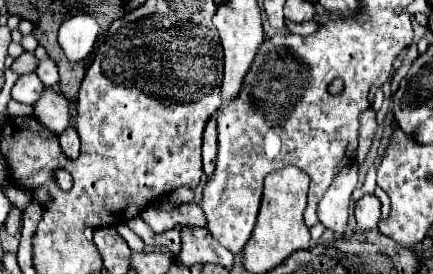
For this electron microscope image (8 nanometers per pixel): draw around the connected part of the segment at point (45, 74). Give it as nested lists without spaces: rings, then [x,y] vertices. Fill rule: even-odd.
[[[50,58],[40,62],[40,66],[36,68],[36,74],[44,86],[56,86],[58,84],[58,68]]]

